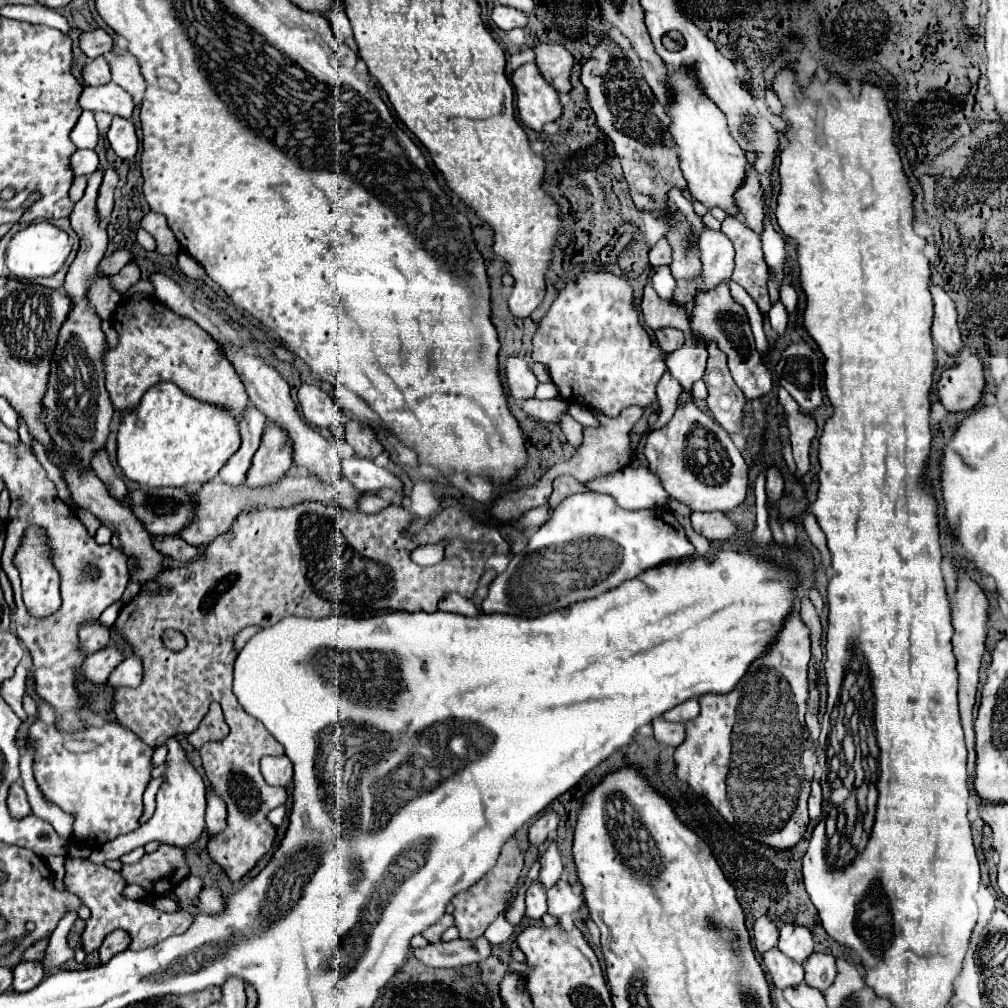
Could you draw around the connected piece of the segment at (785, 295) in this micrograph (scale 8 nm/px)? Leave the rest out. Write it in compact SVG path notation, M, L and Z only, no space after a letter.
M784 287L782 289L782 293L780 293L780 301L782 301L782 305L786 307L786 313L792 313L794 309L796 309L796 303L798 303L798 295L796 295L796 291L792 289L792 287Z

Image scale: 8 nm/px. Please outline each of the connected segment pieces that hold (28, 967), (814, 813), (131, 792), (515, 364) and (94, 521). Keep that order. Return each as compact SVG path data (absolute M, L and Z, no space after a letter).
M20 963L14 969L14 985L12 989L16 993L24 993L32 987L36 987L44 977L44 969L40 963Z
M818 783L812 785L812 793L808 799L808 811L810 811L812 819L818 819L822 815L822 789Z
M38 719L30 727L30 739L36 741L34 777L38 787L48 801L76 817L74 837L78 843L88 841L88 847L96 847L138 829L142 793L152 771L152 747L142 743L136 733L120 723L104 723L102 727L86 727L78 733L62 733L56 725L46 725Z
M510 357L506 363L506 385L510 389L510 395L516 401L522 401L534 397L538 379L534 377L530 365L524 359Z
M80 509L78 512L78 518L88 530L88 533L92 536L95 535L96 530L101 526L100 521L90 512Z

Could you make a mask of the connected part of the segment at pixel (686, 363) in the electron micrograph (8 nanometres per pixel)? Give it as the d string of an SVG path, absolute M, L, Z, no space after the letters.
M690 331L684 345L666 357L666 365L670 375L680 381L682 389L692 393L692 383L702 379L706 371L706 357L708 353L704 339L700 335L692 335Z

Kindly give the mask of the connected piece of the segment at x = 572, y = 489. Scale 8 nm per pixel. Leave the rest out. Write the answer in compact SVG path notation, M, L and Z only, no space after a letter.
M558 477L556 481L554 481L554 493L552 493L552 497L550 497L550 505L558 505L564 497L562 495L572 495L572 493L576 493L576 487L578 487L578 483L572 479L572 477Z

